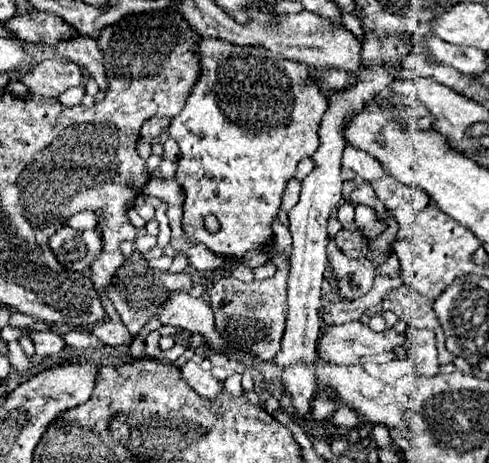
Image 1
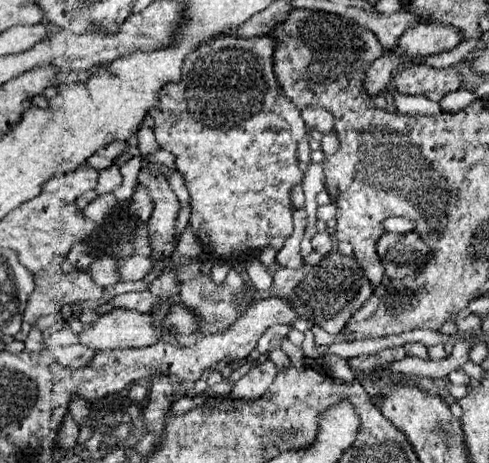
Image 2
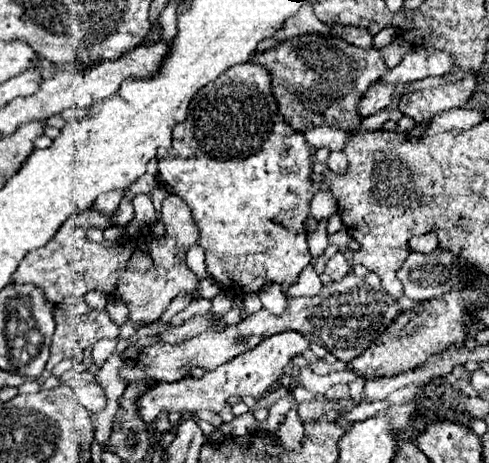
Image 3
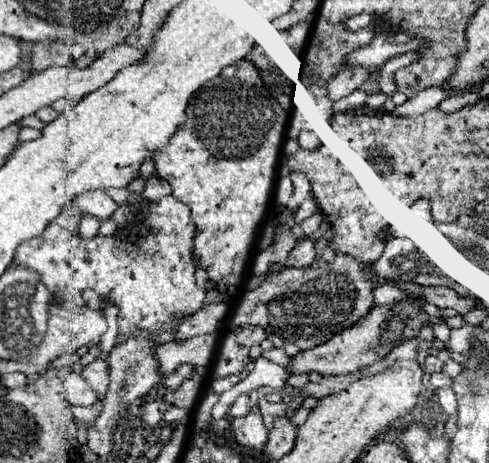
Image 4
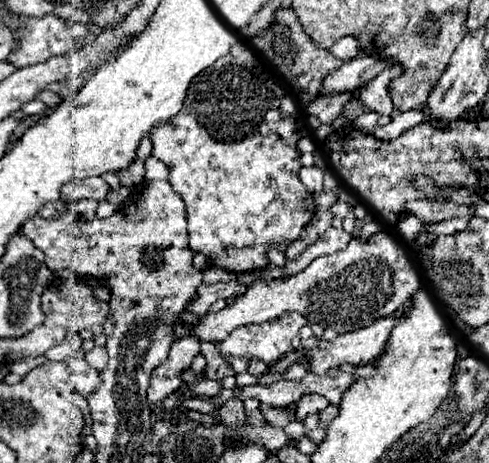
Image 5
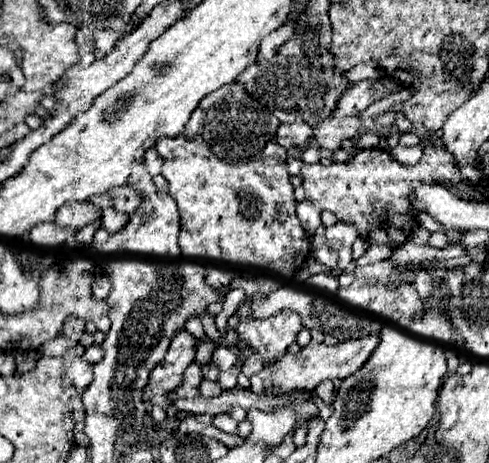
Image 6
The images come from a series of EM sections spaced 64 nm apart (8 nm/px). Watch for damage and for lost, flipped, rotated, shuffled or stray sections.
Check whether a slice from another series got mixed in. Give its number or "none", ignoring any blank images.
none

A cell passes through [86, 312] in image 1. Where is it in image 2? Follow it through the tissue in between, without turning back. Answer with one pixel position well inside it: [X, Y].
[455, 175]

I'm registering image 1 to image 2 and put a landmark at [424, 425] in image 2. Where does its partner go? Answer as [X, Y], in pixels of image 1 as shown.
[35, 419]

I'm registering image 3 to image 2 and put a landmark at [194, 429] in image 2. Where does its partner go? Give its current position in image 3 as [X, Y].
[222, 461]

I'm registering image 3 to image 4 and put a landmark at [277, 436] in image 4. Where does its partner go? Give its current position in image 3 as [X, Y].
[318, 447]

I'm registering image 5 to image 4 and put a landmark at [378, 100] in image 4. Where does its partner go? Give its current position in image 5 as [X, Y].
[370, 119]

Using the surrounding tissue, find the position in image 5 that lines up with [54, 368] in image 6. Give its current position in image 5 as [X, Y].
[55, 374]

